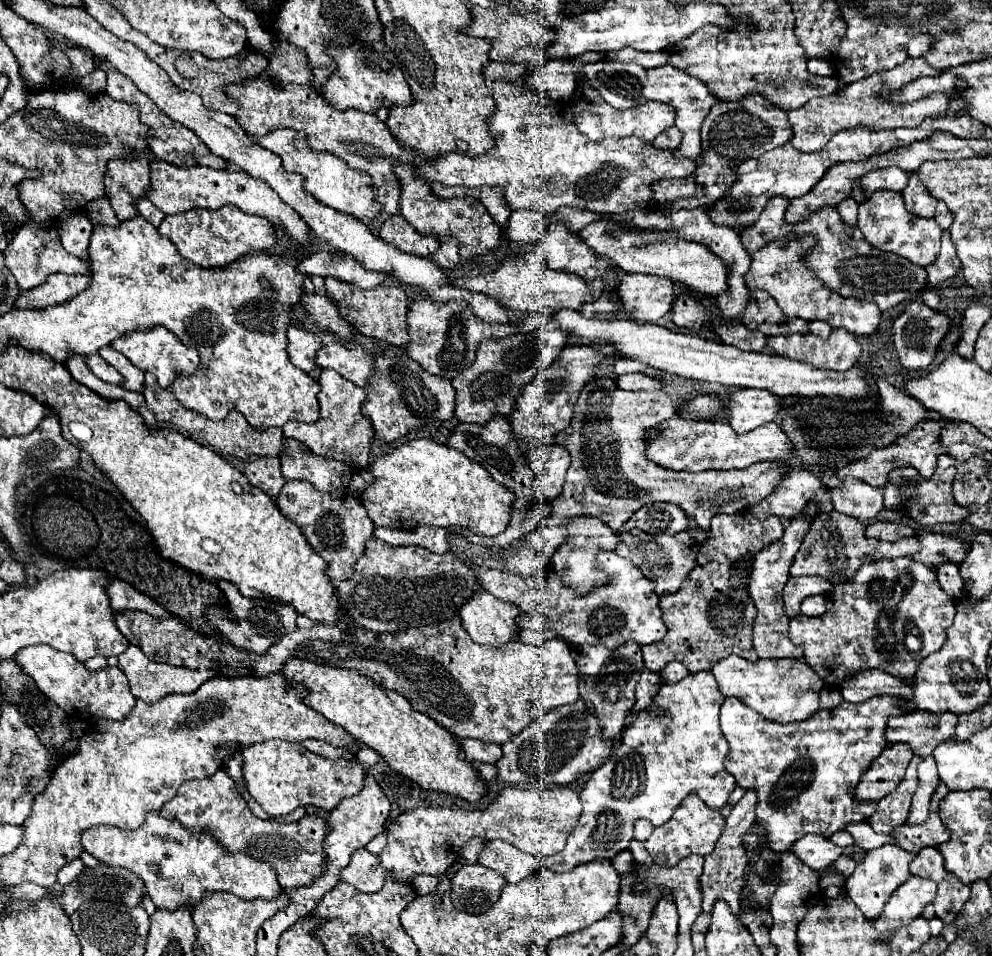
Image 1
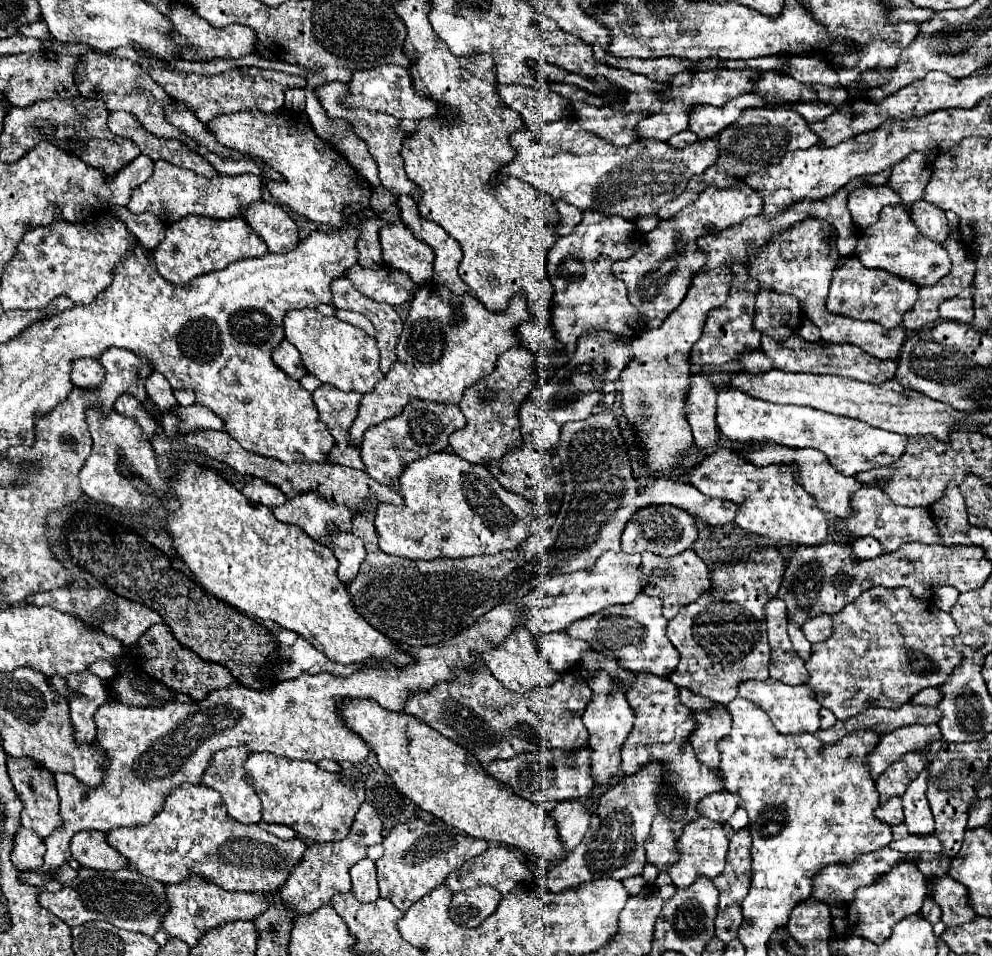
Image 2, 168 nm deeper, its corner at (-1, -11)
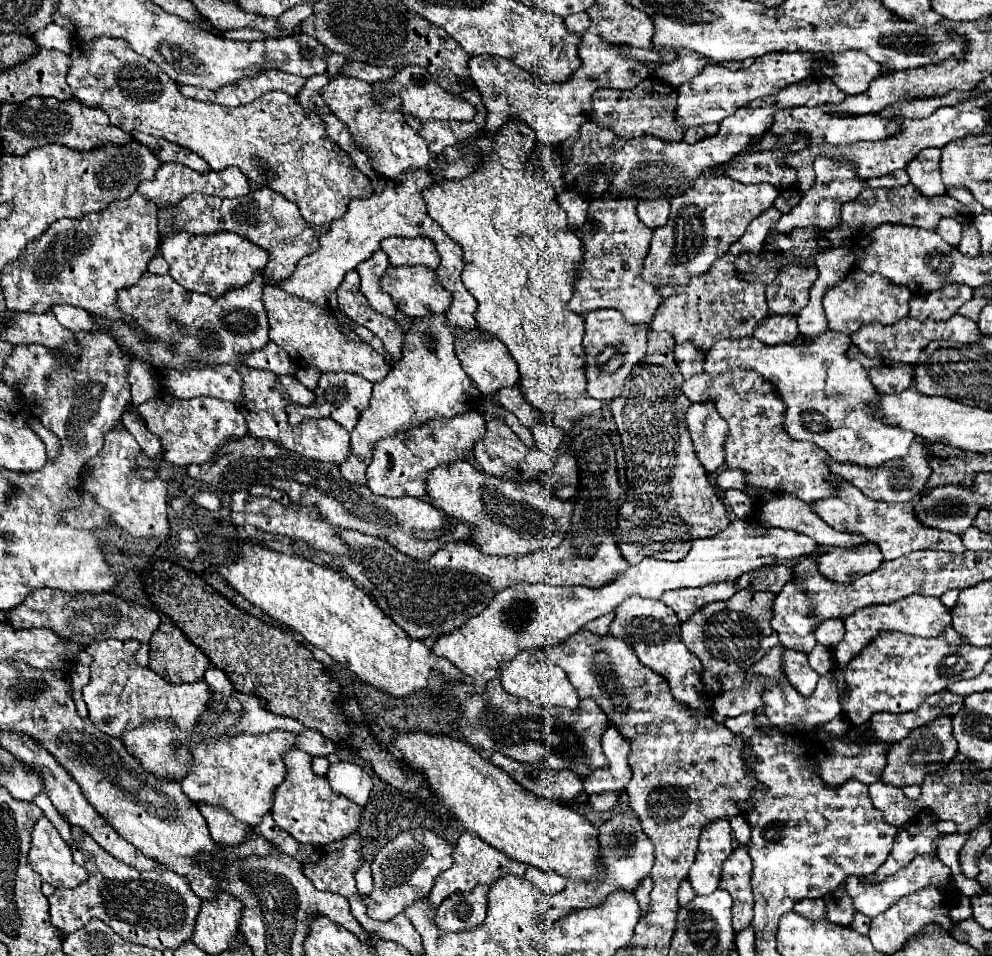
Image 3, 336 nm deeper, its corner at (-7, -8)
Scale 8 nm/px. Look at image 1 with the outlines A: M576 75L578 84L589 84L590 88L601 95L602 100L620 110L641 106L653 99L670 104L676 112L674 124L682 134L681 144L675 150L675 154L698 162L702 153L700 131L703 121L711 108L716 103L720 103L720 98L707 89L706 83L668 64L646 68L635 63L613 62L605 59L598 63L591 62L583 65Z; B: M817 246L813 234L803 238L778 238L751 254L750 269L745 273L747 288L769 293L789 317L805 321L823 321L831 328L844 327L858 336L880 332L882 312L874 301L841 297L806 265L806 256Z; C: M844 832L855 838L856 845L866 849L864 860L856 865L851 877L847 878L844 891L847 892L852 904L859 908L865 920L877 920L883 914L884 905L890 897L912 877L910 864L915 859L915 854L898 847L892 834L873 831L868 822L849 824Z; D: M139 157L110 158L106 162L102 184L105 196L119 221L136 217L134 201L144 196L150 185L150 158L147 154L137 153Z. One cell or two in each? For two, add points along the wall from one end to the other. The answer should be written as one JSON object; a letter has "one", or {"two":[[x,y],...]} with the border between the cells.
{"A":"one","B":"one","C":{"two":[[895,844],[882,844],[866,852]]},"D":"one"}

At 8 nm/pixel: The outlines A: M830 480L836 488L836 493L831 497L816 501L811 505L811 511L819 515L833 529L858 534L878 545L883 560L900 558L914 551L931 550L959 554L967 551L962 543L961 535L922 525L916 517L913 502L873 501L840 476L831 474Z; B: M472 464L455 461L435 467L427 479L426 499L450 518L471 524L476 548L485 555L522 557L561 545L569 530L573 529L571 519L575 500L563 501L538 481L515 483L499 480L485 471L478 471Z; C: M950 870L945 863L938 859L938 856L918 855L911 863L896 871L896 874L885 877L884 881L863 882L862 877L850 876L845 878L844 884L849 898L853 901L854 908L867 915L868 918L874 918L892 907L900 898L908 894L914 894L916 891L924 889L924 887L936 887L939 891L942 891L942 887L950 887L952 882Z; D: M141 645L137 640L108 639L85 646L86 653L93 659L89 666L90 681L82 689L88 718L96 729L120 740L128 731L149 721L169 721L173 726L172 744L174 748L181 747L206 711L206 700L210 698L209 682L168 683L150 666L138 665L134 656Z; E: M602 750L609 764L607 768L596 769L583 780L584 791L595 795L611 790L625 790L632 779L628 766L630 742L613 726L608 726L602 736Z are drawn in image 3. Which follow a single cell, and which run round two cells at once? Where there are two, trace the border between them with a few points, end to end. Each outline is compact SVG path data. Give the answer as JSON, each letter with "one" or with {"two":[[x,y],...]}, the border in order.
{"A":"one","B":"one","C":"one","D":"one","E":"one"}

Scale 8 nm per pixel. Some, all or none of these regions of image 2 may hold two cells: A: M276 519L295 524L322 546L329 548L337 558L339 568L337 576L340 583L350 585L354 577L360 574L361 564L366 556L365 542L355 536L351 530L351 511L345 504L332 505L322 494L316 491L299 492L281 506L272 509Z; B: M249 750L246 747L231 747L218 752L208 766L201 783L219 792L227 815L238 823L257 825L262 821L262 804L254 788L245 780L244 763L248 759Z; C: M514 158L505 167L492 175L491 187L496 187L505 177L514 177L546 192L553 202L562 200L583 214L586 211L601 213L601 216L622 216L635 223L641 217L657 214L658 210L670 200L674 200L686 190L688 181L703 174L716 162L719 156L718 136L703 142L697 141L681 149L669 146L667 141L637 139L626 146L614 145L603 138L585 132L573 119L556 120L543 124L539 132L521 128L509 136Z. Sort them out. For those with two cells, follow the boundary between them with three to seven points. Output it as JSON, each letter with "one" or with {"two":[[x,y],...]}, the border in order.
{"A":"one","B":"one","C":"one"}

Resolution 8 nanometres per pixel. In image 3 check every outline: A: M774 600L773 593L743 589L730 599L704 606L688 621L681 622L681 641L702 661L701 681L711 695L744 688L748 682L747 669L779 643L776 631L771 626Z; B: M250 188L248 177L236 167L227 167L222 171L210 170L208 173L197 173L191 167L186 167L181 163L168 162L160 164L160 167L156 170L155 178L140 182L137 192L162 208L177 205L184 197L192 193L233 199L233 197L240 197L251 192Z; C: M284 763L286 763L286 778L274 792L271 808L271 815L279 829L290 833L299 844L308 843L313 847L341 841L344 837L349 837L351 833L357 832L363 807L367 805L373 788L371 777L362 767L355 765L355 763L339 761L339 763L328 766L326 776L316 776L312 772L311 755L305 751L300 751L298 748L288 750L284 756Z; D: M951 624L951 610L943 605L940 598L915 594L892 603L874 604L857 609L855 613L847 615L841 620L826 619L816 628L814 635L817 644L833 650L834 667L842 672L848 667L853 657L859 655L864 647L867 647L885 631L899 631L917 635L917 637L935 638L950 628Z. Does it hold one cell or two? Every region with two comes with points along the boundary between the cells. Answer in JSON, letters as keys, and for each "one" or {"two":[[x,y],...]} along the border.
{"A":"one","B":"one","C":{"two":[[326,776],[327,783],[335,792],[347,796],[362,808]]},"D":{"two":[[840,621],[843,623],[844,632],[842,638],[833,647],[833,650]]}}

